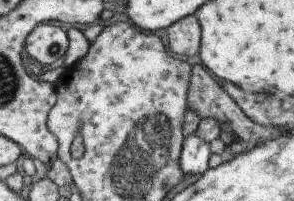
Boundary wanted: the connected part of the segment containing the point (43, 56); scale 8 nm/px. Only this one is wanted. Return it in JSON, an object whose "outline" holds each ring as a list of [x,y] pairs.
{"outline":[[[41,22],[26,35],[24,42],[28,56],[45,68],[67,51],[67,34],[50,22]]]}

